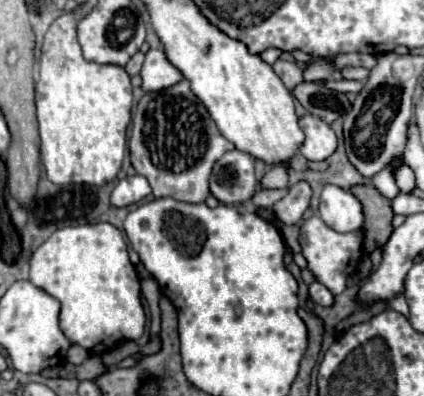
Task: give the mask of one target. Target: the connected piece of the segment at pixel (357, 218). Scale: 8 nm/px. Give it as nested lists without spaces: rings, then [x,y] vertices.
[[[325,186],[319,202],[321,220],[337,232],[355,232],[363,226],[363,212],[359,200],[339,186]]]

